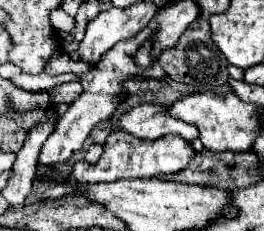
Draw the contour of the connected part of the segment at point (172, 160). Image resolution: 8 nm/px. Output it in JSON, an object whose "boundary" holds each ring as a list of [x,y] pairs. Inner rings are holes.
{"boundary":[[[111,132],[97,164],[89,164],[85,160],[75,162],[69,182],[47,187],[42,199],[55,200],[72,193],[75,182],[113,182],[121,178],[155,178],[159,174],[175,174],[175,172],[181,172],[193,160],[193,156],[195,156],[195,150],[191,148],[191,144],[179,138],[177,134],[167,134],[165,138],[157,138],[149,142],[149,140],[133,138],[131,134],[125,134],[125,132]]]}

